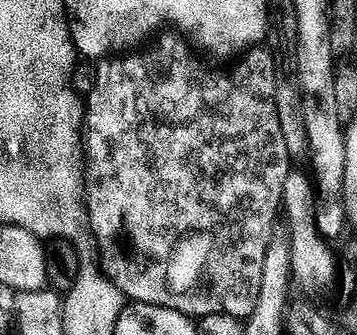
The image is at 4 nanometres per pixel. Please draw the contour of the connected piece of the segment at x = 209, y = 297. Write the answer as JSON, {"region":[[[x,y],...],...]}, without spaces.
{"region":[[[159,36],[155,45],[147,44],[141,51],[130,51],[125,55],[103,57],[95,64],[98,66],[94,69],[94,82],[90,85],[90,94],[84,97],[84,124],[80,130],[80,149],[84,154],[82,195],[86,202],[86,221],[90,224],[94,246],[98,249],[100,269],[122,292],[123,298],[175,309],[191,319],[213,313],[245,319],[249,317],[252,307],[256,307],[256,295],[260,295],[264,254],[268,251],[272,227],[280,217],[284,179],[292,168],[292,159],[288,155],[284,135],[280,132],[280,119],[276,119],[274,55],[269,48],[255,47],[238,61],[239,65],[231,73],[210,73],[205,77],[190,54],[191,46],[181,36],[173,36]]]}

